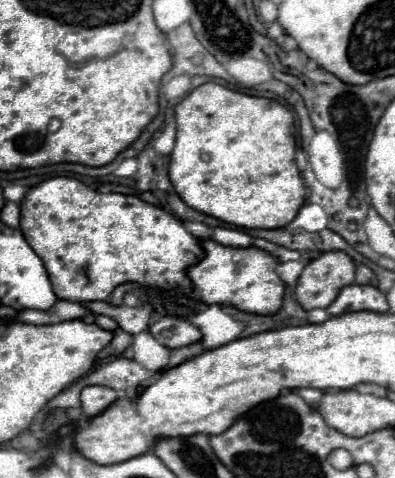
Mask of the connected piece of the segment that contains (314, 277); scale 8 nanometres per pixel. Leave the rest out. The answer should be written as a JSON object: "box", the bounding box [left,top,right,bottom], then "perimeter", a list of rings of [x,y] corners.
{"box":[296,252,354,310],"perimeter":[[[324,252],[298,278],[296,298],[304,310],[328,308],[344,286],[354,282],[354,262],[346,252]]]}

